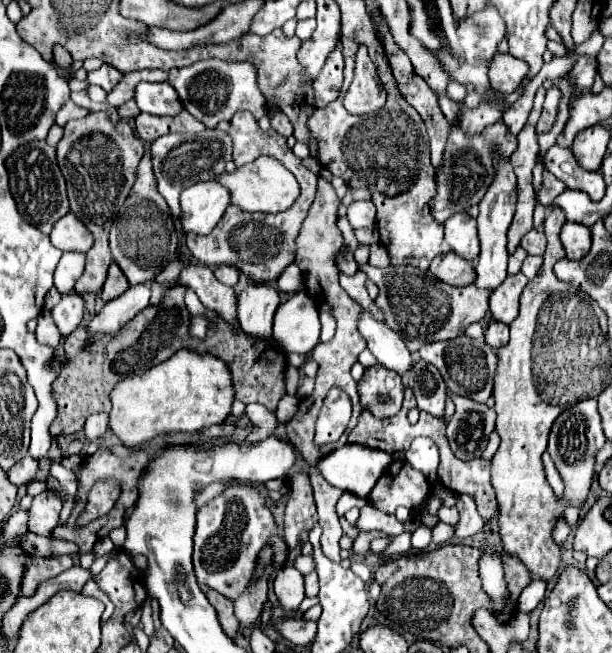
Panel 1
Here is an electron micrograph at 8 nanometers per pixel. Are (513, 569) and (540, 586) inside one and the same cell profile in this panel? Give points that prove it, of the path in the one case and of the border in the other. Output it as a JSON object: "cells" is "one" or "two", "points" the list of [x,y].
{"cells":"two","points":[[517,611],[516,606],[518,603],[519,596],[521,595],[522,591],[532,581]]}

